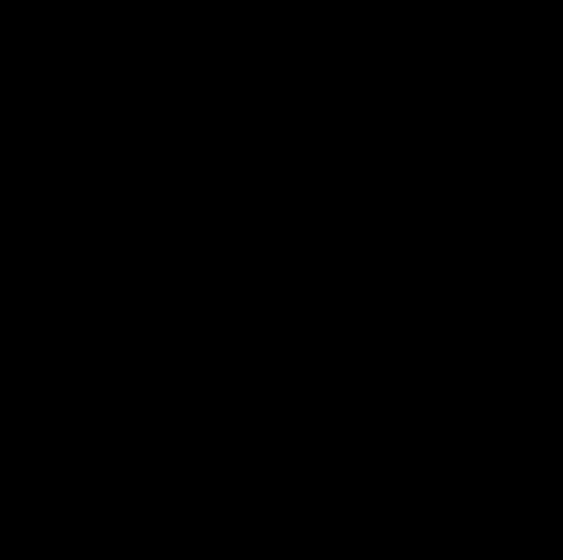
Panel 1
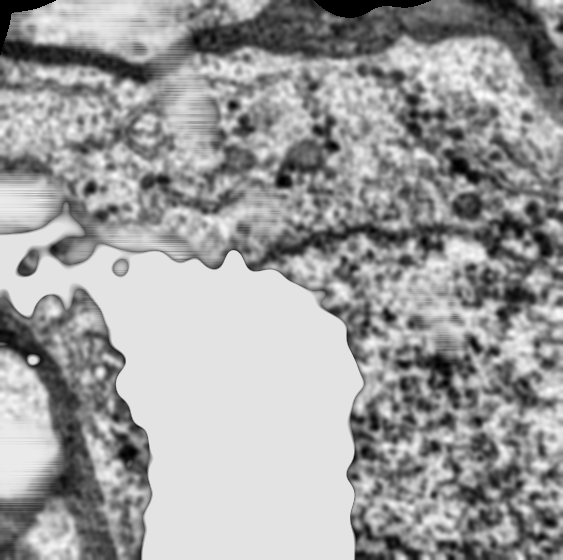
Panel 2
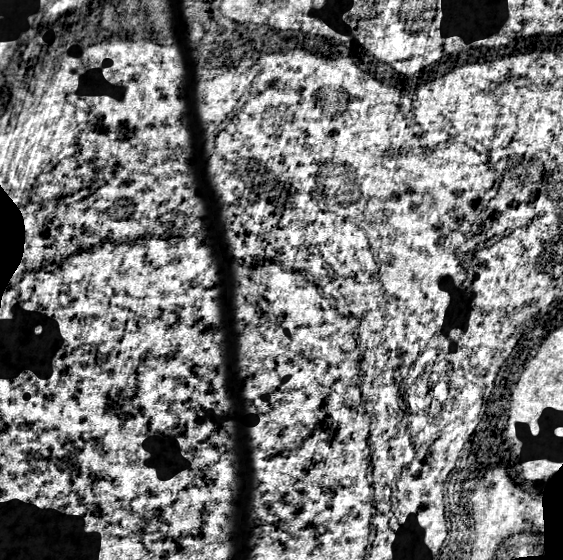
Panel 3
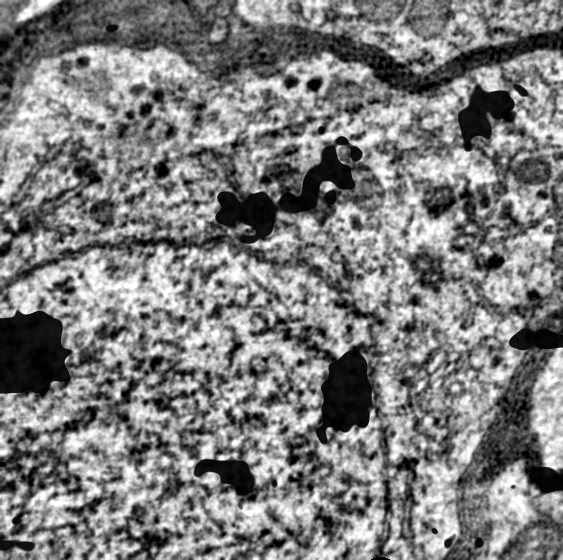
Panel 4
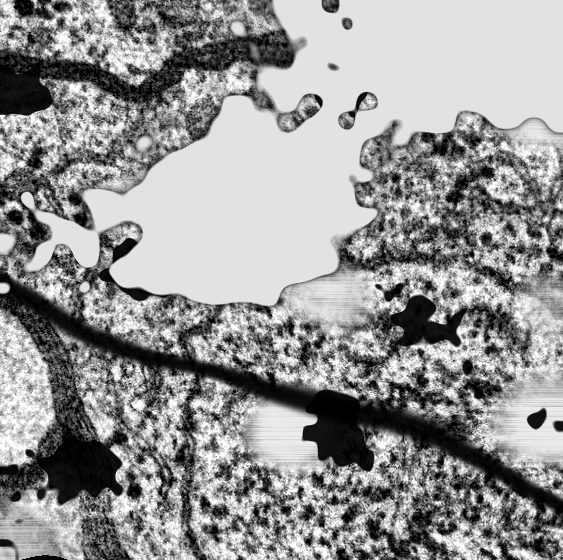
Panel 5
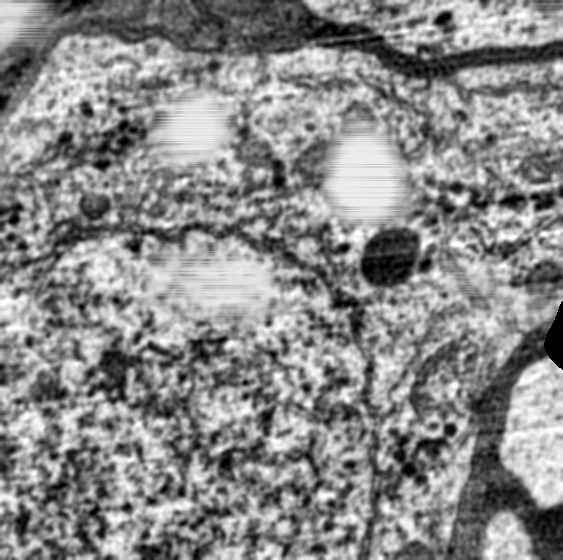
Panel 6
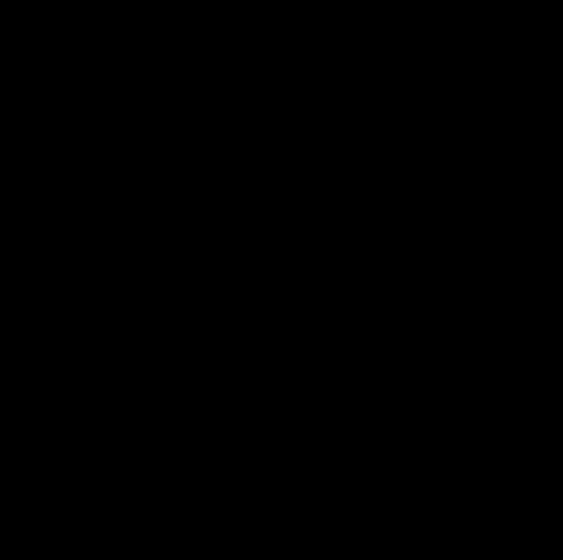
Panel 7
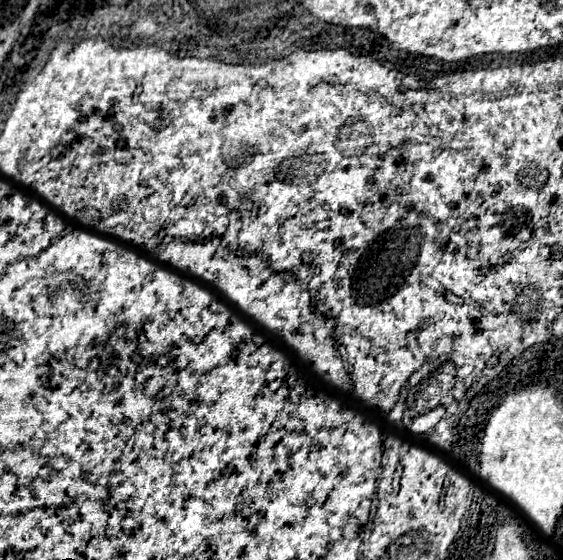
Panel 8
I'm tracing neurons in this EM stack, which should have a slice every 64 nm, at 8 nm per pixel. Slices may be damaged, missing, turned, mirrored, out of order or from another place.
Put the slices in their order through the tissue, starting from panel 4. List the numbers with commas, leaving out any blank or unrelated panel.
4, 3, 5, 2, 6, 8

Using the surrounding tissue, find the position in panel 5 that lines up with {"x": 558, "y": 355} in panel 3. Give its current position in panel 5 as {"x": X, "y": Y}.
{"x": 2, "y": 332}

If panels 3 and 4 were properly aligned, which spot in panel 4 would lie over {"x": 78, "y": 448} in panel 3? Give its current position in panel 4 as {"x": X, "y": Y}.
{"x": 63, "y": 449}

